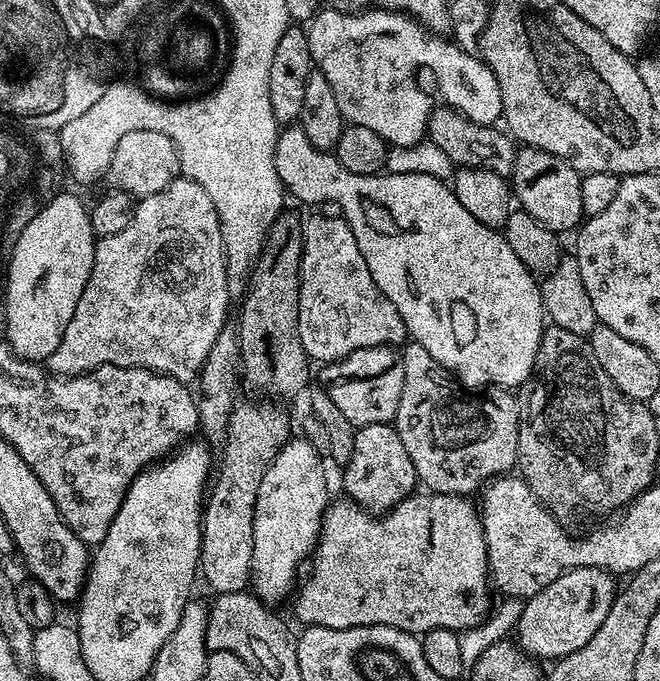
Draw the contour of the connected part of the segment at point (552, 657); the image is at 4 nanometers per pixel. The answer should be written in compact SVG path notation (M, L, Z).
M571 568L538 595L527 597L525 604L528 605L521 610L516 624L515 639L519 647L531 657L552 662L586 646L598 634L598 626L606 622L606 614L610 614L618 593L616 580L613 573L603 568Z

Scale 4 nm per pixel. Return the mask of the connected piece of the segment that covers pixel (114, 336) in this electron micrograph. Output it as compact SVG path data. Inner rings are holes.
M177 178L170 181L162 190L158 190L149 196L139 197L135 201L130 222L118 234L101 236L95 241L96 249L93 252L92 265L89 270L88 281L84 284L82 298L78 298L78 306L74 306L74 314L70 322L64 327L58 346L48 356L46 367L49 373L57 377L83 376L86 372L92 372L101 368L103 364L117 364L120 368L149 367L155 371L163 372L169 376L175 376L177 380L192 382L197 379L198 373L204 367L211 347L218 338L218 334L226 321L224 311L228 308L228 267L224 257L224 243L222 242L222 230L220 219L216 213L214 202L202 186L198 186L191 178Z

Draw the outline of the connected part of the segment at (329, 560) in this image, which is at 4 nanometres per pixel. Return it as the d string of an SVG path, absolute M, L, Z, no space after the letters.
M442 492L431 494L413 494L404 500L399 500L393 508L389 508L379 518L373 518L363 509L357 508L355 504L347 499L340 498L340 501L329 503L327 512L324 513L324 523L320 525L320 539L316 541L315 549L310 557L312 563L312 576L308 576L299 585L295 593L296 601L292 608L296 616L301 620L301 625L330 626L331 628L357 628L358 626L370 626L381 624L391 628L400 628L403 632L423 634L431 628L445 628L454 630L461 634L467 633L467 628L476 628L488 616L488 607L492 604L492 596L488 593L490 589L488 566L488 542L484 539L484 521L480 519L480 513L475 503L471 504L468 496L445 496Z

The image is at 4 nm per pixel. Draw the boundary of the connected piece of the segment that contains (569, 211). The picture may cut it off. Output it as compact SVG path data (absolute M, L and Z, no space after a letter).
M524 146L517 151L516 161L513 162L510 188L515 199L516 196L520 199L519 207L538 218L542 226L557 234L571 233L585 219L580 178L581 173L563 156L555 156L541 148Z

